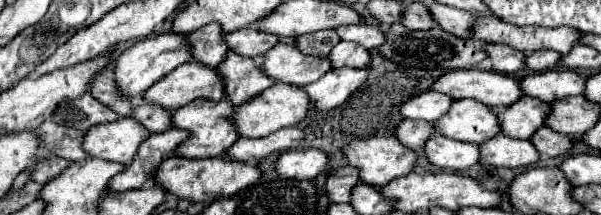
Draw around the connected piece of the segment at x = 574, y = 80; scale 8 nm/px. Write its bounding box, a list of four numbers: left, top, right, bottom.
[520,70,584,102]

